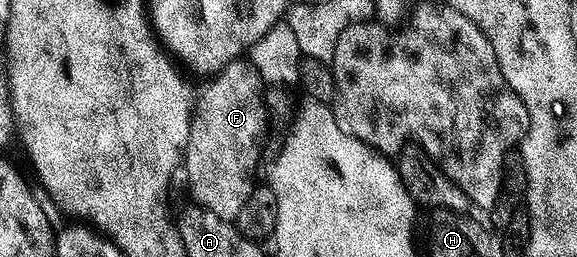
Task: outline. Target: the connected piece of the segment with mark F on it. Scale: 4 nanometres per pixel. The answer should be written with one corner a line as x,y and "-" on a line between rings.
238,58
227,62
206,84
202,92
196,93
187,146
183,149
187,192
193,195
194,205
233,222
254,190
253,175
261,160
261,135
267,125
263,81
253,63

